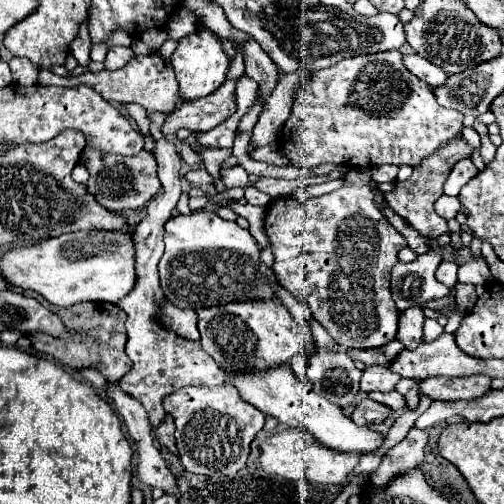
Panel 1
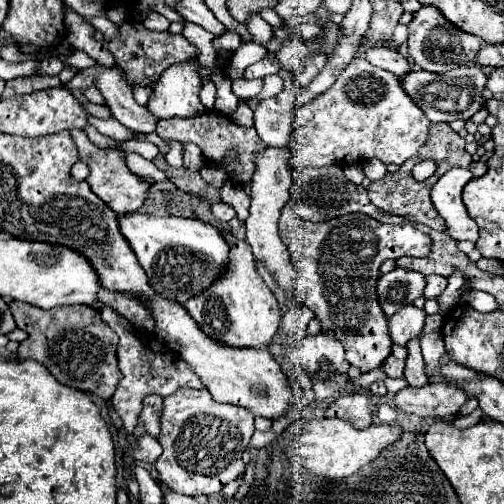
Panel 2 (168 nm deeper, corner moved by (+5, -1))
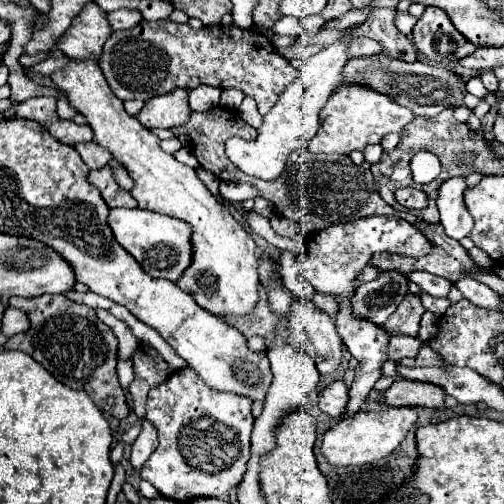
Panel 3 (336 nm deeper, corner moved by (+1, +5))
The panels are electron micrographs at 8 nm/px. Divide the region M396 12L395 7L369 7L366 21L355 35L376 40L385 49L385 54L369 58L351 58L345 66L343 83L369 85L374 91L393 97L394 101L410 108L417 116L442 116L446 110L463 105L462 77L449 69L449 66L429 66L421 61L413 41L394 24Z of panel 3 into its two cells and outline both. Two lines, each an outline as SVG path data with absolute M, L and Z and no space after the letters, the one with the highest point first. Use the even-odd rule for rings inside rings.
M369 7L366 21L355 35L376 40L391 58L406 62L419 61L421 58L413 41L400 32L394 24L396 12L395 7Z
M388 53L369 58L351 58L346 63L343 83L369 85L374 91L393 97L398 104L410 108L417 116L442 116L448 109L463 105L462 77L449 66L429 66L423 61L406 62L391 58Z

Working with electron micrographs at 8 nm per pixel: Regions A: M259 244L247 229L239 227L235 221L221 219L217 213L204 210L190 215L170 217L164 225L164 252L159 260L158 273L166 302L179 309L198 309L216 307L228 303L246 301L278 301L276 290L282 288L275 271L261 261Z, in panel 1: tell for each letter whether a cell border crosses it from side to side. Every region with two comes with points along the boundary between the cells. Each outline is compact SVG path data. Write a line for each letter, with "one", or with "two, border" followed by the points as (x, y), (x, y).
A: one

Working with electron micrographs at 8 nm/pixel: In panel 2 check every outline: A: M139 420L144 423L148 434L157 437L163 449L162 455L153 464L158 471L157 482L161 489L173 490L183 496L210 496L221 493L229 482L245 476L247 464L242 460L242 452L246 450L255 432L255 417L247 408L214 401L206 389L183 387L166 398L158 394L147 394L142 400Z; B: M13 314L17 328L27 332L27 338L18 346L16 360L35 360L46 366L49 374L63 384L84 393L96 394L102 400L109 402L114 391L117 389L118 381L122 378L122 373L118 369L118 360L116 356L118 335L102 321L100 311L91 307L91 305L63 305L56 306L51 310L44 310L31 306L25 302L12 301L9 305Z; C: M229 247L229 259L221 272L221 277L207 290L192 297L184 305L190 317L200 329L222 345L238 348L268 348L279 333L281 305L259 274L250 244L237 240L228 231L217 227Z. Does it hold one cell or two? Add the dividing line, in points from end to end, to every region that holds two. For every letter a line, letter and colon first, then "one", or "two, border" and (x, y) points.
A: two, border (163, 398), (159, 417), (157, 436)
B: one
C: one

